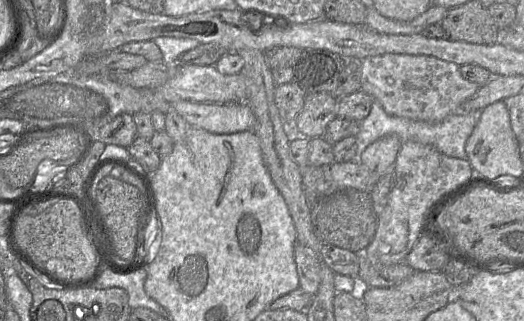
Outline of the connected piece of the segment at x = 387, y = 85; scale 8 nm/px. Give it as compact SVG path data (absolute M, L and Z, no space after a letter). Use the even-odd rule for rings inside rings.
M387 53L367 57L361 60L361 78L361 89L378 100L388 114L429 123L442 121L481 87L466 80L459 65L427 55Z

